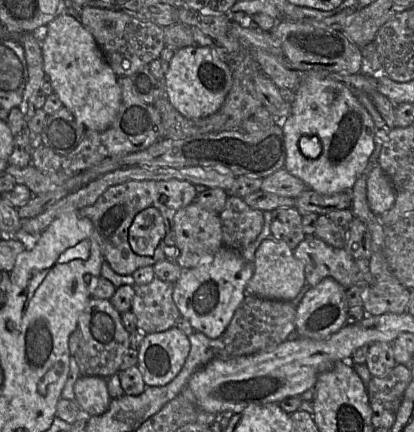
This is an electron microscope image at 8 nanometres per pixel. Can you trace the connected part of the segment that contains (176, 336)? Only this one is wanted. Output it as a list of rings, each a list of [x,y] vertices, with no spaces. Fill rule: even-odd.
[[[176,326],[145,334],[138,351],[138,367],[147,387],[169,384],[182,370],[190,352],[189,338]]]

